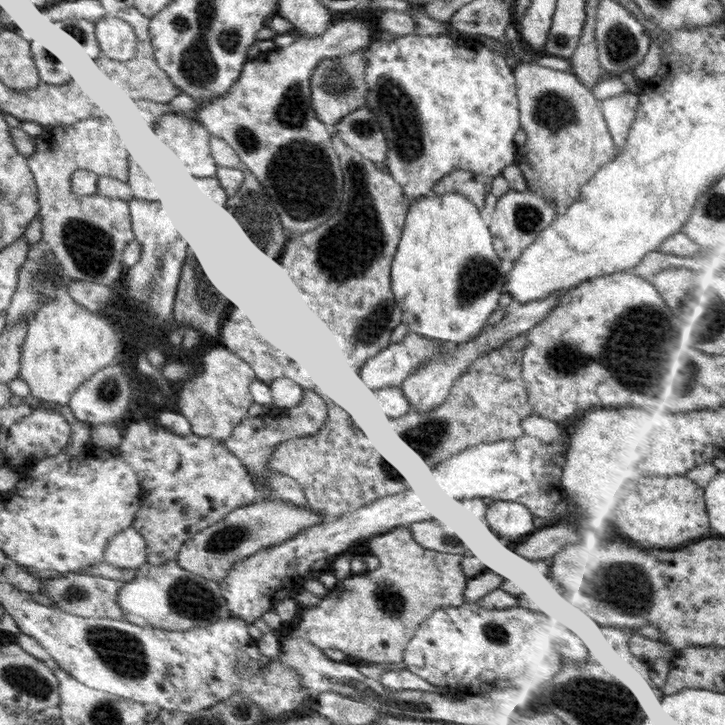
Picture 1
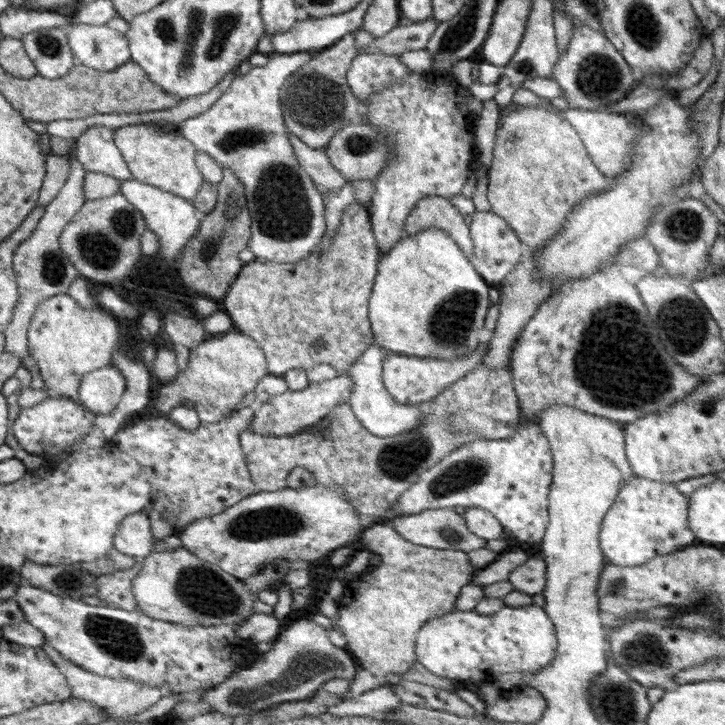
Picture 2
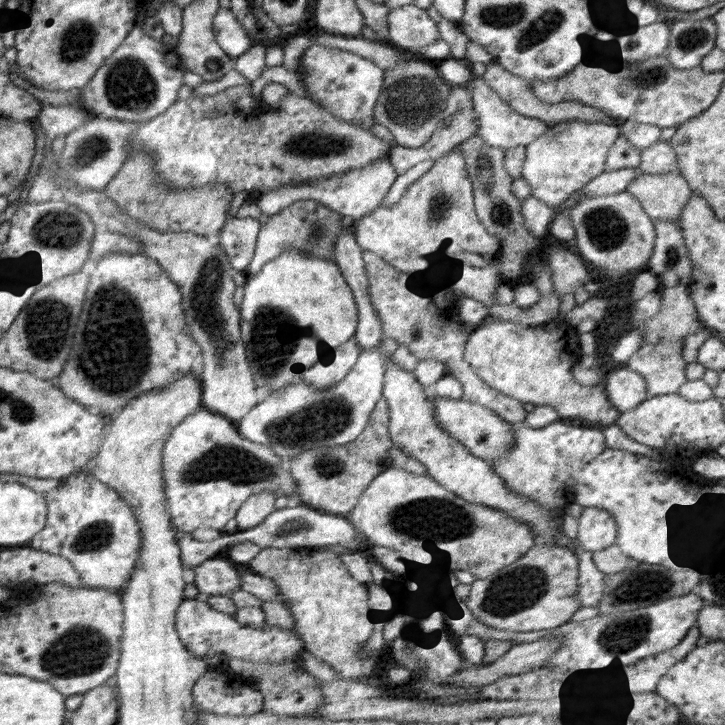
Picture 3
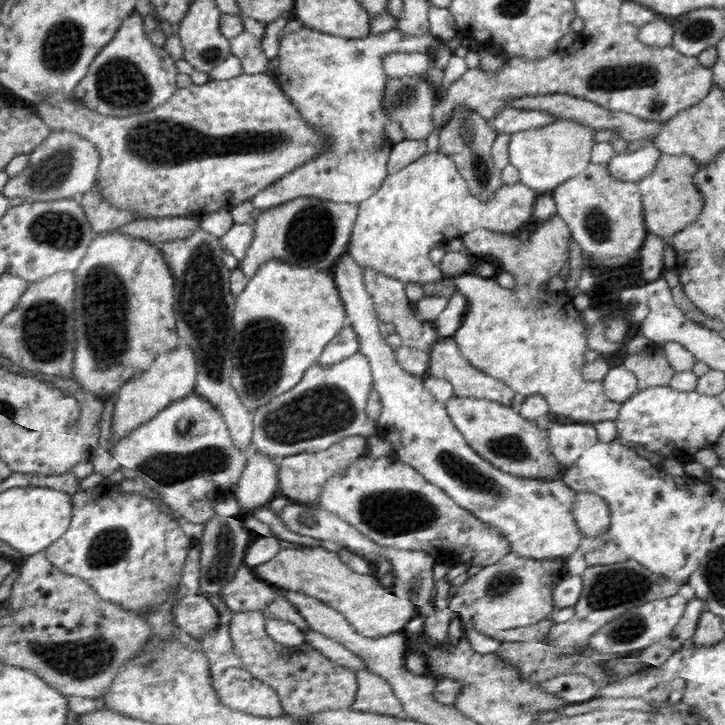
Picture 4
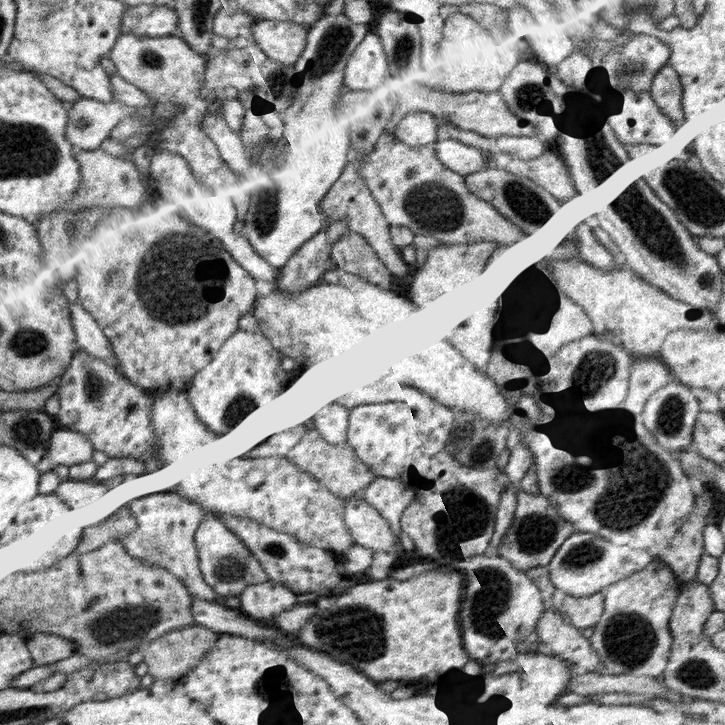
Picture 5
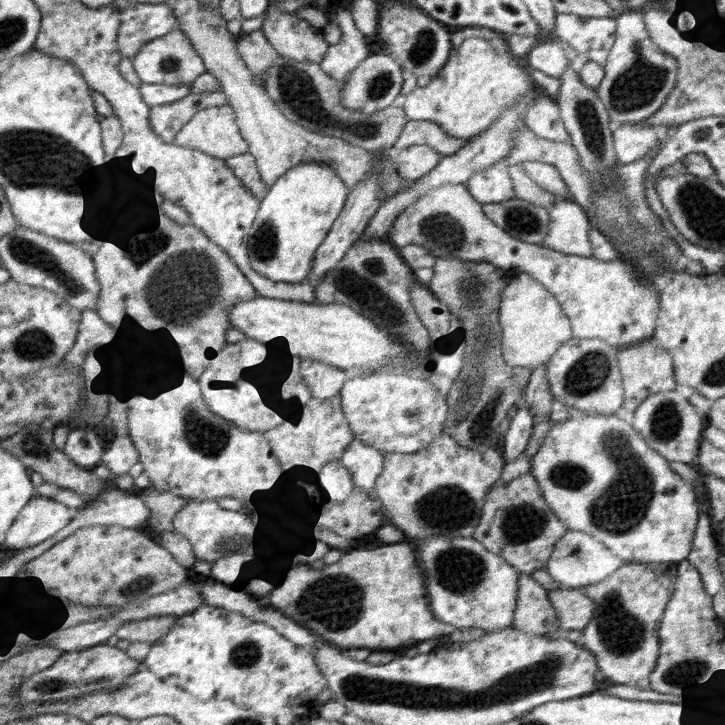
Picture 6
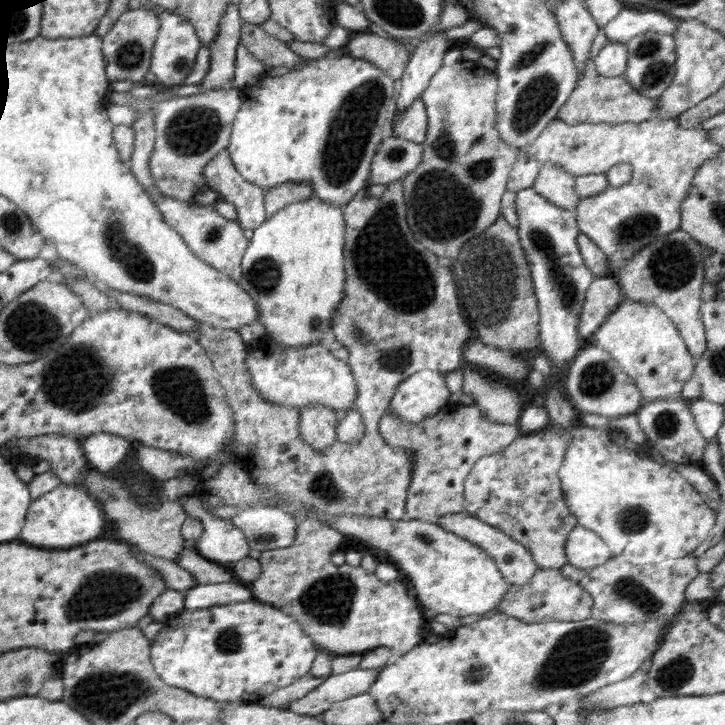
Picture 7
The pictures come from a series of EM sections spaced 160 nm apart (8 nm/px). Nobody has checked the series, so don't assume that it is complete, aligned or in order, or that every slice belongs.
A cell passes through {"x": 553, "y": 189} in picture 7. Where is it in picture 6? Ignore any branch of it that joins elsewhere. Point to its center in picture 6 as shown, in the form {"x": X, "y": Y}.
{"x": 570, "y": 224}

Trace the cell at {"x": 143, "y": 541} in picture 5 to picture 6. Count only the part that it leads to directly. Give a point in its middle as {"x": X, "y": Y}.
{"x": 164, "y": 505}

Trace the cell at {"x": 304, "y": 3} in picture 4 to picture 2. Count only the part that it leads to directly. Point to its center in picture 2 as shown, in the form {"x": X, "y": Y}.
{"x": 383, "y": 15}

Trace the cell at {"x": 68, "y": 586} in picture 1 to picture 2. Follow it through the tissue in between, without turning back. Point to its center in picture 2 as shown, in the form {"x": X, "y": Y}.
{"x": 115, "y": 589}

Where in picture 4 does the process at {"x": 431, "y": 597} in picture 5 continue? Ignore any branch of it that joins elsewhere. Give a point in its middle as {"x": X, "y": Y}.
{"x": 376, "y": 610}

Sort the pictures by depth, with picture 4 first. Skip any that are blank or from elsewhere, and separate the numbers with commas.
4, 3, 2, 1, 7, 6, 5

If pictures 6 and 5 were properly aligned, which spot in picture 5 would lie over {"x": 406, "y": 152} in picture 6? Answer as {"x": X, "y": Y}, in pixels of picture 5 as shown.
{"x": 398, "y": 124}

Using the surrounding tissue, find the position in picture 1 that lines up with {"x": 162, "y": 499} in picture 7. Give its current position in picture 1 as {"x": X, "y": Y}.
{"x": 579, "y": 481}

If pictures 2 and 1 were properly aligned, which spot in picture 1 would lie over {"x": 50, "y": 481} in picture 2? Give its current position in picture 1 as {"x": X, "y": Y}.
{"x": 36, "y": 491}

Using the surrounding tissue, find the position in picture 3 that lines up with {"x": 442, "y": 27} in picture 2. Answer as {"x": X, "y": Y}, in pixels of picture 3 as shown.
{"x": 282, "y": 27}

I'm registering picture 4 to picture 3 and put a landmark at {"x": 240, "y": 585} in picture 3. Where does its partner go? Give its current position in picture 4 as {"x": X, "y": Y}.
{"x": 252, "y": 590}

